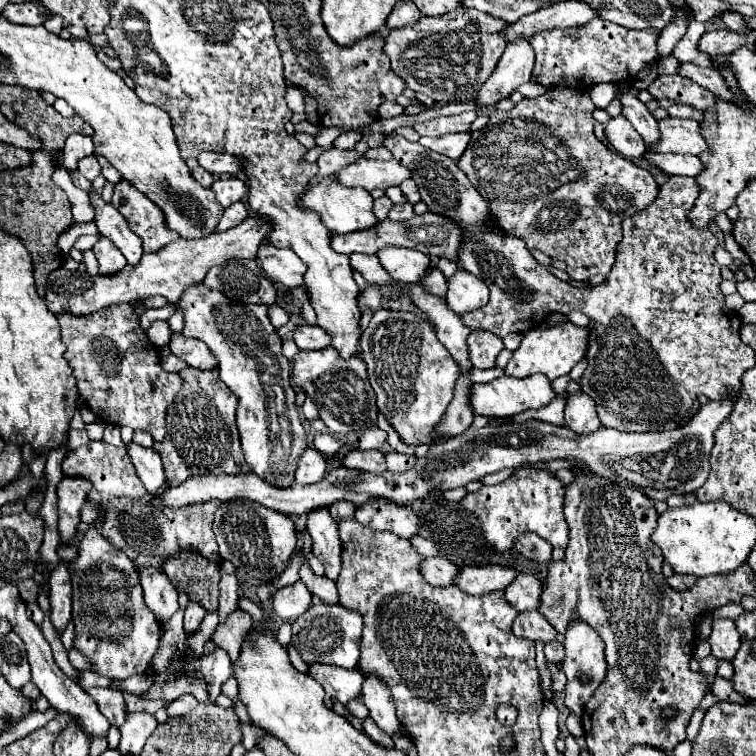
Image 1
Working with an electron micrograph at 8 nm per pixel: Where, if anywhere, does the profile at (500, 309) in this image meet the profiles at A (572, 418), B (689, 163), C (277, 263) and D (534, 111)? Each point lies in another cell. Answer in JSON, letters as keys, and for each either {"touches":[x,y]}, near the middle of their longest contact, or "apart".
{"A":{"touches":[594,403]},"B":{"touches":[682,175]},"C":"apart","D":{"touches":[489,210]}}

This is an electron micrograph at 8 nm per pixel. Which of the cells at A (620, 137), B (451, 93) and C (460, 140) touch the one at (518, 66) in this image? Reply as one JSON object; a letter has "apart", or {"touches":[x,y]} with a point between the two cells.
{"A":"apart","B":{"touches":[491,73]},"C":"apart"}

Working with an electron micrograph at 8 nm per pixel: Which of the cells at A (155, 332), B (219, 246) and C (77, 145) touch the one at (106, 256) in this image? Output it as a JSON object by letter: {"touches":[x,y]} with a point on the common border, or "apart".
{"A":"apart","B":{"touches":[113,273]},"C":"apart"}

